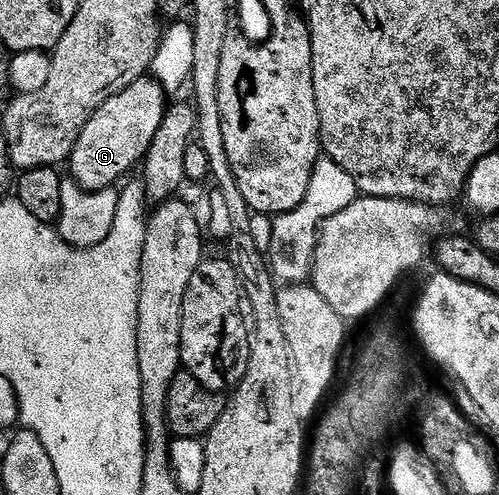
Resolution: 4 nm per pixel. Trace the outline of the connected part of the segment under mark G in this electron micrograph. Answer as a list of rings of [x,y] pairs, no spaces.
[[[145,77],[122,89],[122,93],[110,97],[110,101],[106,101],[106,105],[102,105],[90,121],[86,121],[70,156],[70,175],[79,187],[87,191],[107,191],[115,188],[131,167],[139,168],[143,164],[154,141],[154,133],[158,133],[162,117],[170,106],[169,100],[164,98],[166,92],[160,82]]]

